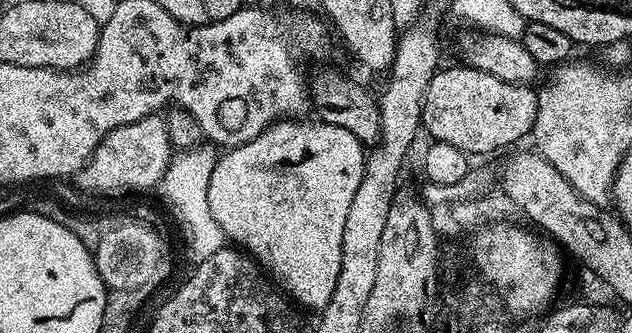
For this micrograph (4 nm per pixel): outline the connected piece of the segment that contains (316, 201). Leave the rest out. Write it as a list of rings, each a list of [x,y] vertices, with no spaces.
[[[320,119],[309,120],[274,121],[255,139],[222,152],[211,171],[207,203],[226,238],[249,253],[286,296],[296,304],[320,311],[338,282],[343,227],[351,199],[355,199],[363,179],[367,149],[351,131]]]

